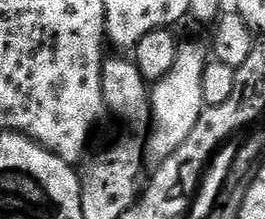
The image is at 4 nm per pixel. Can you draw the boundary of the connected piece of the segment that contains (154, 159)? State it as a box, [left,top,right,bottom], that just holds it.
[143,42,210,169]

